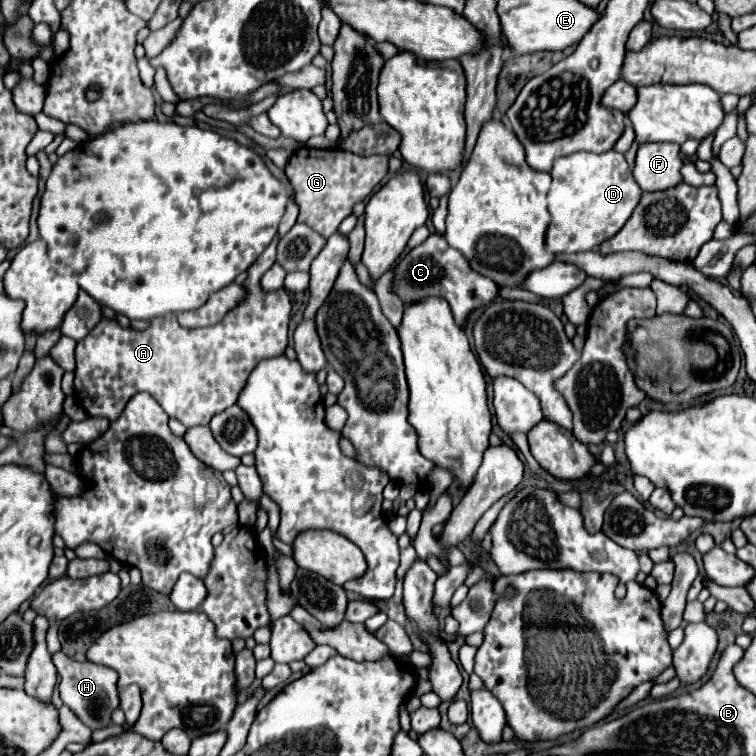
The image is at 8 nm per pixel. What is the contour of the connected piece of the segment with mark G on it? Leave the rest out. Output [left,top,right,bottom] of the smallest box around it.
[285,148,389,238]

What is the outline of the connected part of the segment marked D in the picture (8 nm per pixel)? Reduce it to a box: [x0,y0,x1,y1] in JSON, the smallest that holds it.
[545,150,641,254]

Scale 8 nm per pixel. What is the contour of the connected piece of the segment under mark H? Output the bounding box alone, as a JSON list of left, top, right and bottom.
[53,650,119,730]

